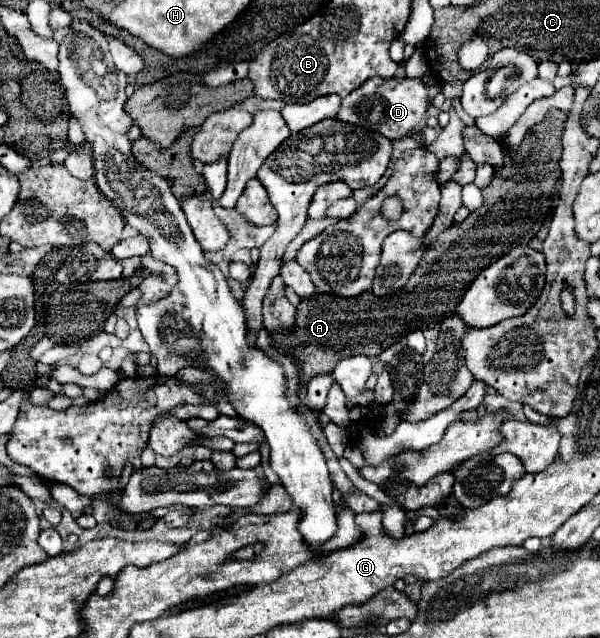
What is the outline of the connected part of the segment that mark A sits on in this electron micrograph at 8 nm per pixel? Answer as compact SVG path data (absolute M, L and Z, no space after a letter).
M552 109L546 113L542 123L526 133L514 163L510 163L506 155L506 165L494 173L490 187L482 191L482 207L472 211L466 221L450 225L432 241L432 245L424 251L412 279L402 291L396 291L392 297L376 297L372 291L366 291L350 299L322 293L302 299L292 337L272 335L282 353L300 359L300 381L308 383L314 375L332 373L334 365L344 357L378 357L386 347L398 343L404 335L442 323L456 313L464 291L480 275L480 271L490 265L490 261L508 255L518 245L530 243L540 227L548 225L558 203L558 159L562 155L560 137L564 123L566 113Z

